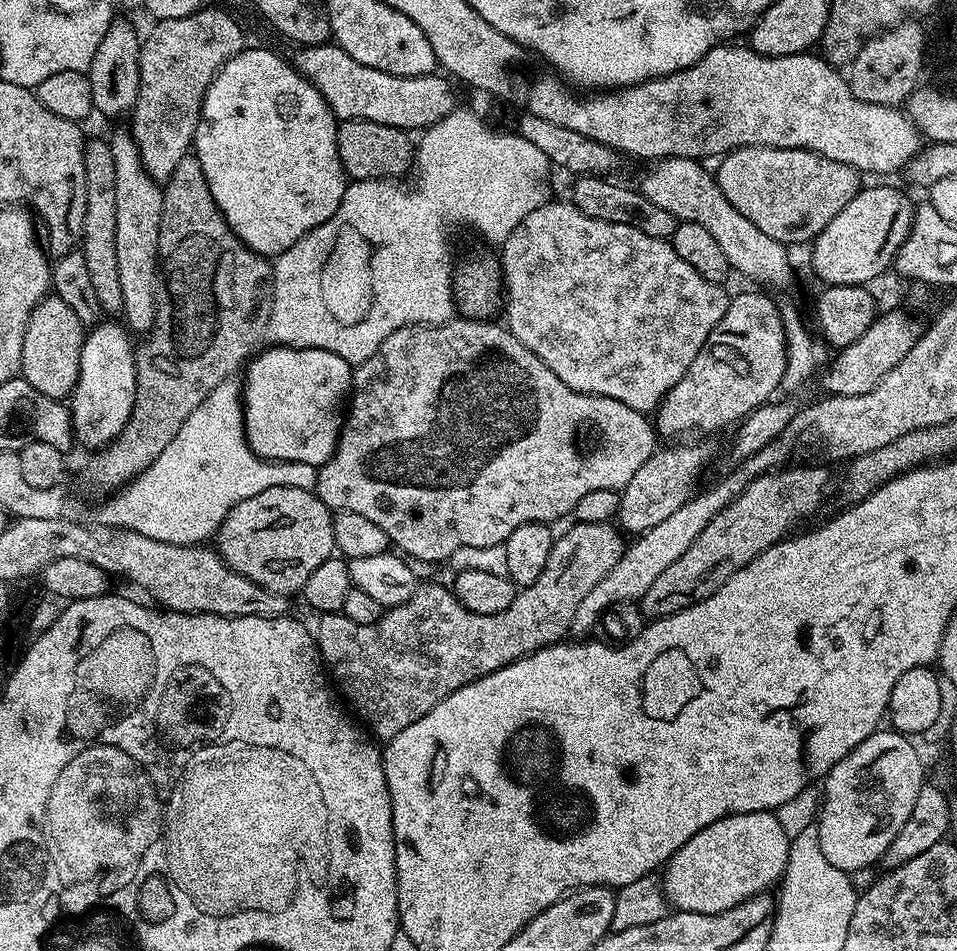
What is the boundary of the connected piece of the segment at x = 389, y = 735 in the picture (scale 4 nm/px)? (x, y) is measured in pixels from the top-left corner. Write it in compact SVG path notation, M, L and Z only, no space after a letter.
M573 523L571 527L569 532L564 532L561 536L559 533L553 539L546 570L538 574L538 582L534 582L529 588L519 589L514 602L510 602L510 606L506 606L502 614L475 614L462 606L462 602L458 602L458 598L447 587L439 588L432 582L428 584L429 588L417 587L416 593L402 606L387 609L376 624L350 622L350 618L339 612L326 612L317 619L320 621L316 628L314 624L314 635L320 659L326 665L339 695L347 703L348 700L352 703L351 711L363 721L367 731L377 741L387 742L402 734L406 726L418 722L418 718L422 718L422 714L442 702L442 698L454 694L454 690L471 680L505 668L515 660L521 660L523 656L534 654L540 648L559 644L569 635L574 613L578 611L578 602L582 602L582 598L586 598L586 594L590 594L590 590L594 590L594 586L602 582L606 574L610 574L611 568L616 565L618 558L622 558L626 547L626 540L623 540L625 537L611 523Z

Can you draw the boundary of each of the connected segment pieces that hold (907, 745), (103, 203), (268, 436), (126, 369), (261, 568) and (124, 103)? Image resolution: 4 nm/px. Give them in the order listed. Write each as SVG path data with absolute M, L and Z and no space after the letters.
M877 730L870 734L842 762L835 764L822 781L824 787L824 805L820 808L820 820L816 824L818 838L822 842L822 854L838 870L856 874L859 868L868 868L883 857L884 851L894 842L894 838L906 826L906 818L910 818L910 810L914 810L914 802L918 802L918 794L926 783L924 764L916 753L916 748L909 737L895 731Z
M89 139L84 145L84 165L86 166L86 218L82 251L86 266L90 269L90 282L94 282L94 294L98 294L101 313L123 313L122 286L118 279L118 246L116 227L118 226L118 205L114 191L114 154L108 140Z
M268 346L262 352L247 361L242 376L244 433L252 453L262 460L273 462L289 460L317 466L326 463L335 454L336 444L340 441L340 429L344 427L346 405L352 390L353 365L338 358L338 354L321 348Z
M108 318L95 325L85 335L80 359L80 373L76 388L70 397L72 434L77 445L85 444L91 450L99 450L130 422L136 397L136 354L129 333L123 323Z
M270 486L270 490L262 490L262 494L254 494L254 498L238 502L238 506L234 506L230 514L226 514L214 537L214 548L234 571L250 578L250 582L279 596L291 597L292 592L299 593L306 578L310 578L310 574L337 551L333 515L333 509L326 507L315 491L307 492L290 486Z
M113 19L112 25L106 30L102 42L98 42L98 50L94 50L94 58L90 62L86 73L90 82L90 94L92 95L92 107L97 113L104 116L120 116L131 113L136 107L138 90L140 89L140 45L141 33L136 33L136 28L128 20Z

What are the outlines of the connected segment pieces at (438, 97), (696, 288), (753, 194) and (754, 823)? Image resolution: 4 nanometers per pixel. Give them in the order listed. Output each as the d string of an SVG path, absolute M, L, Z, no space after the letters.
M335 42L305 44L295 51L290 56L292 67L316 87L337 121L369 120L405 130L423 130L446 118L458 106L453 81L447 75L395 76L386 70L374 70L374 66L354 62Z
M549 202L538 206L538 210L530 210L530 214L526 214L526 218L522 218L518 226L514 226L514 234L506 238L506 242L499 249L498 259L500 270L504 273L506 316L508 312L506 327L514 334L514 338L518 338L518 342L522 342L522 346L526 346L526 350L535 354L547 368L554 370L554 374L558 374L558 378L562 378L566 386L591 396L614 398L645 414L655 413L666 398L666 394L670 394L670 390L678 386L682 374L690 370L690 362L698 358L698 350L702 350L710 330L714 330L714 326L722 322L722 314L726 314L730 299L730 292L727 292L724 284L706 282L706 278L702 278L698 270L693 270L688 263L682 262L682 258L678 258L674 246L668 240L650 238L650 234L629 224L602 222L598 218L590 218L577 210L575 204L571 202L565 204Z
M739 148L728 153L717 164L720 165L714 168L716 184L722 194L726 194L726 199L734 205L734 210L739 210L744 217L750 218L750 222L754 222L754 226L758 226L758 230L770 234L770 238L785 246L804 243L807 245L815 240L819 232L834 218L834 214L839 214L842 206L853 200L862 187L861 173L855 168L801 148Z
M775 811L734 814L698 830L663 865L664 897L681 912L718 914L775 889L786 870L790 843L790 832L776 816Z

